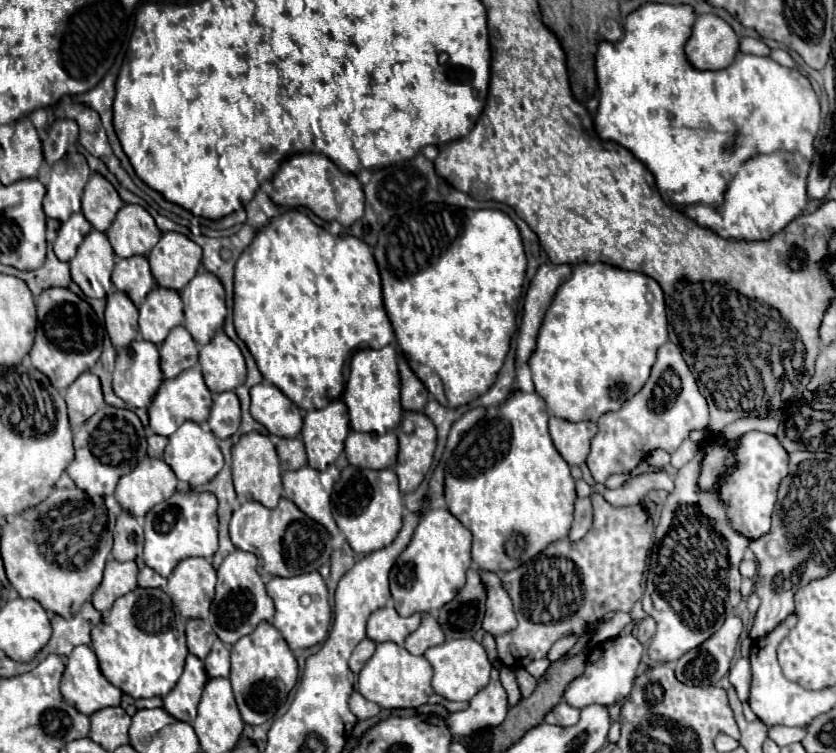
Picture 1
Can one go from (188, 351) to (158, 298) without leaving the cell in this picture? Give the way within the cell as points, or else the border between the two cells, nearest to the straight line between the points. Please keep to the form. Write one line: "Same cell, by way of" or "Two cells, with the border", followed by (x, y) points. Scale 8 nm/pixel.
Two cells, with the border (158, 346), (161, 346), (163, 344), (163, 341), (167, 338), (167, 335), (169, 335), (169, 333), (175, 327), (182, 326)

